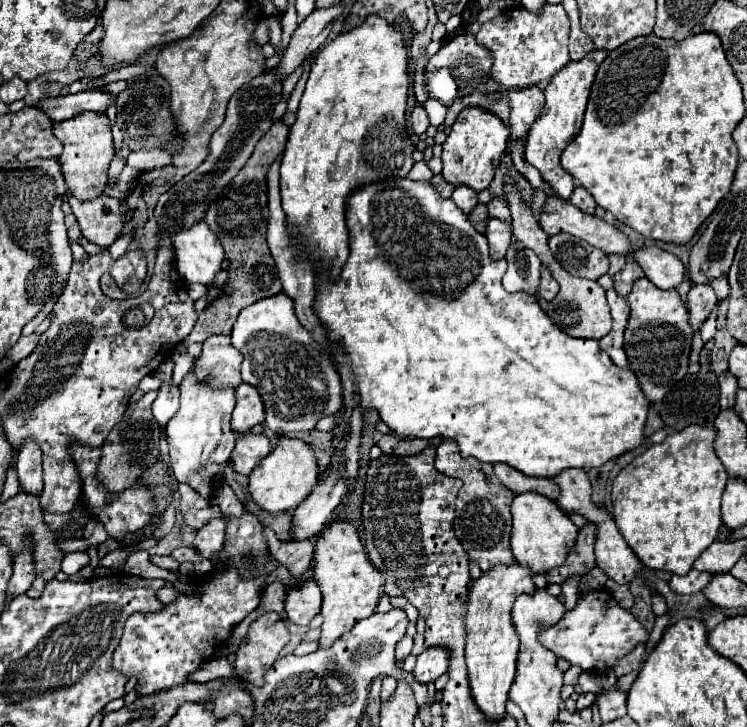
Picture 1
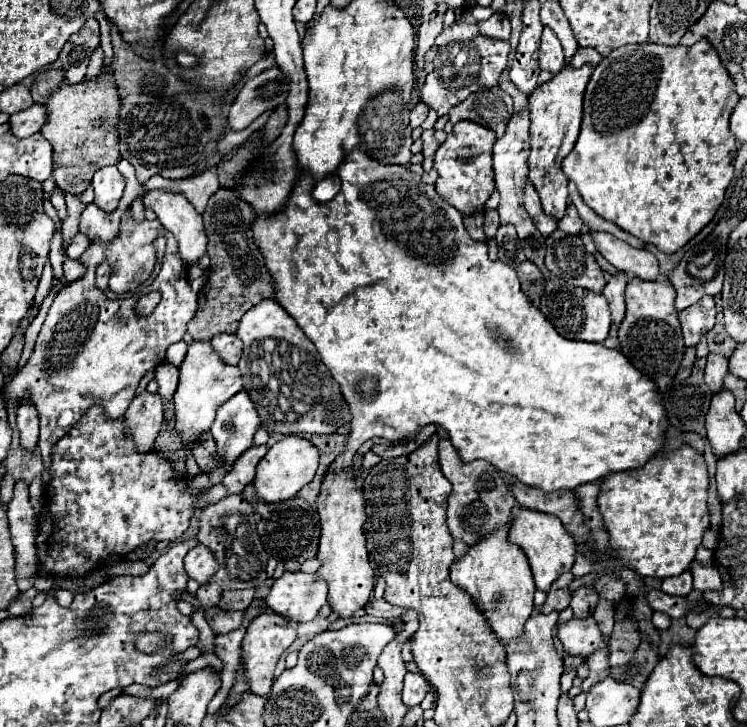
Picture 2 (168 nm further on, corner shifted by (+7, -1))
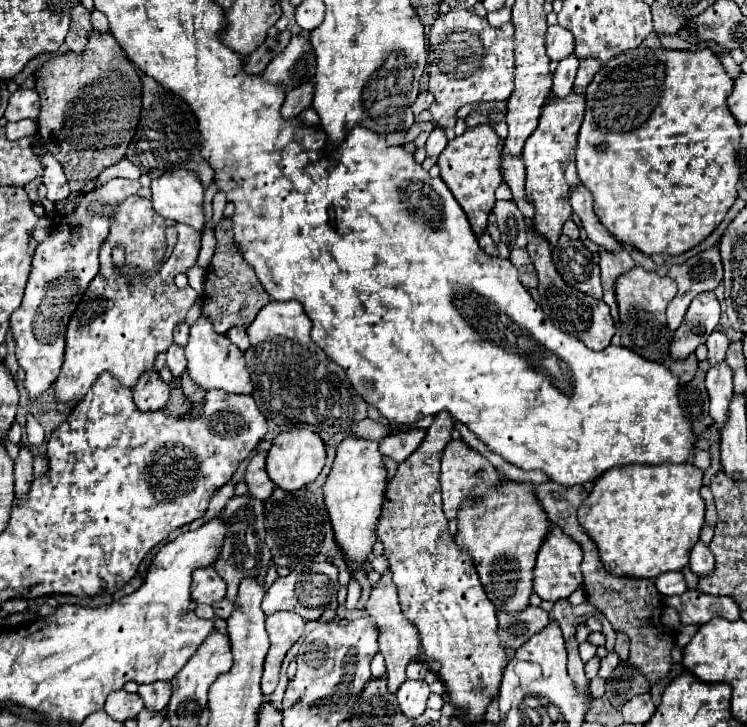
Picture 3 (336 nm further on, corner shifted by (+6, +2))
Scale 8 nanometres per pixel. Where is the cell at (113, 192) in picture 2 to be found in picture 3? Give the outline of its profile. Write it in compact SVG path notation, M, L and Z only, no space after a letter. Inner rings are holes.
M128 178L108 180L104 186L98 186L96 190L84 194L74 214L58 216L50 238L38 244L24 292L24 302L10 318L10 328L16 340L16 358L26 372L24 386L30 404L34 404L36 398L44 390L48 390L50 384L56 380L58 368L62 366L66 324L76 304L80 302L82 292L98 272L98 250L102 240L108 236L112 214L92 214L90 204L100 202L108 208L108 212L112 212L124 202L124 198L136 194L138 188L140 188L138 180L128 180Z

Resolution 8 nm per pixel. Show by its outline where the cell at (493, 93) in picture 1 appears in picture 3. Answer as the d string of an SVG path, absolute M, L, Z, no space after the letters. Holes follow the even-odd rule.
M506 100L504 102L480 102L480 106L474 112L470 112L464 122L468 128L474 128L476 124L488 124L498 132L500 138L506 138L506 132L508 132L506 120L504 120L508 112L506 106L508 106Z

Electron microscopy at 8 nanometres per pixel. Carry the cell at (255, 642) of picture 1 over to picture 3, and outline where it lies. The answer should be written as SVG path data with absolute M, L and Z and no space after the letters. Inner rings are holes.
M278 612L266 618L266 630L270 634L270 650L264 660L262 692L268 696L274 692L278 684L278 672L280 672L282 658L304 632L304 620L296 612Z

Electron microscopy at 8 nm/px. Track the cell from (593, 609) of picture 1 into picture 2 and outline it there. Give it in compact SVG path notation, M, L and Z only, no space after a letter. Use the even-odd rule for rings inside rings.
M593 617L571 619L567 623L561 623L557 637L559 637L559 641L563 643L563 647L569 655L573 655L573 657L583 655L585 659L587 659L589 653L601 649L603 643L605 643L597 623L593 621Z

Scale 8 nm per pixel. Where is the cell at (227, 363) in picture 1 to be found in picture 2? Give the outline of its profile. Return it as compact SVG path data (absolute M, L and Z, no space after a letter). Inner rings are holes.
M221 333L217 337L211 339L211 345L215 347L215 351L221 355L221 359L229 365L237 365L241 359L241 351L243 351L243 343L241 339L237 339L237 335L231 333Z

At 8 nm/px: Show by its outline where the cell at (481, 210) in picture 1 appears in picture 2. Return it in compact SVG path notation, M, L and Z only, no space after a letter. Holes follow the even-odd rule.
M487 209L485 211L485 225L483 225L487 239L495 237L497 227L499 227L499 213L497 213L497 209Z

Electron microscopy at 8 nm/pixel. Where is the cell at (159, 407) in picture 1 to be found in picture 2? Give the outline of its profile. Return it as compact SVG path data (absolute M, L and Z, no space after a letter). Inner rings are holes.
M163 361L157 367L155 381L159 383L159 395L161 395L161 399L163 401L171 399L173 393L175 393L175 389L177 389L177 383L179 383L179 367L175 367L173 363Z

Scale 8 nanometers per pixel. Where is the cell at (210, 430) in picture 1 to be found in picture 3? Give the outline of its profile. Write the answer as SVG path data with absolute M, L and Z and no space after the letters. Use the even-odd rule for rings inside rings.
M200 316L200 320L190 328L190 340L186 344L186 360L190 380L202 390L220 388L230 394L252 394L254 390L244 362L244 354L238 348L234 348L234 344L230 344L224 334L216 334L212 324L204 316Z

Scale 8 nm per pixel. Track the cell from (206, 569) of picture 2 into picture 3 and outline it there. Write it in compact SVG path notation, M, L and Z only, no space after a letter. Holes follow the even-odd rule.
M214 566L198 568L192 574L192 600L198 604L214 604L226 594L226 584Z

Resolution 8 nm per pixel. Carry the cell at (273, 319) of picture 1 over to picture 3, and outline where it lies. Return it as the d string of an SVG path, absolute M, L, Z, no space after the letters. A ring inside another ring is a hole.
M270 300L266 306L260 308L256 318L246 328L250 338L250 348L244 352L244 358L254 384L252 396L258 402L258 408L262 410L262 414L268 420L272 420L276 426L292 428L296 424L310 424L328 434L350 432L356 422L366 418L368 404L358 396L358 392L354 392L344 370L338 364L334 364L320 346L312 342L310 328L312 328L312 322L306 316L300 302Z

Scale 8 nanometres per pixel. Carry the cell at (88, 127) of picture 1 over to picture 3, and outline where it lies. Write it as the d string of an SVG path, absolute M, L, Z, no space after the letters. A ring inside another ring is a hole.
M92 30L82 54L68 52L42 64L42 68L36 72L36 92L40 94L40 102L42 102L40 116L38 116L40 138L44 140L48 152L62 164L72 192L82 190L84 184L94 180L104 168L118 164L124 158L126 146L132 140L140 118L142 90L140 90L140 78L136 66L124 56L122 48L118 46L116 38L110 32L100 34Z

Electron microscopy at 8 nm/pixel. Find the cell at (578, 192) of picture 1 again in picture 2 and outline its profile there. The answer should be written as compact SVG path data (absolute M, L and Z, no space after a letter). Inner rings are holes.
M569 205L565 217L559 221L559 229L565 231L565 233L571 233L571 235L579 235L581 225L583 225L583 221L581 221L581 217L577 215L577 209L575 209L573 205Z

